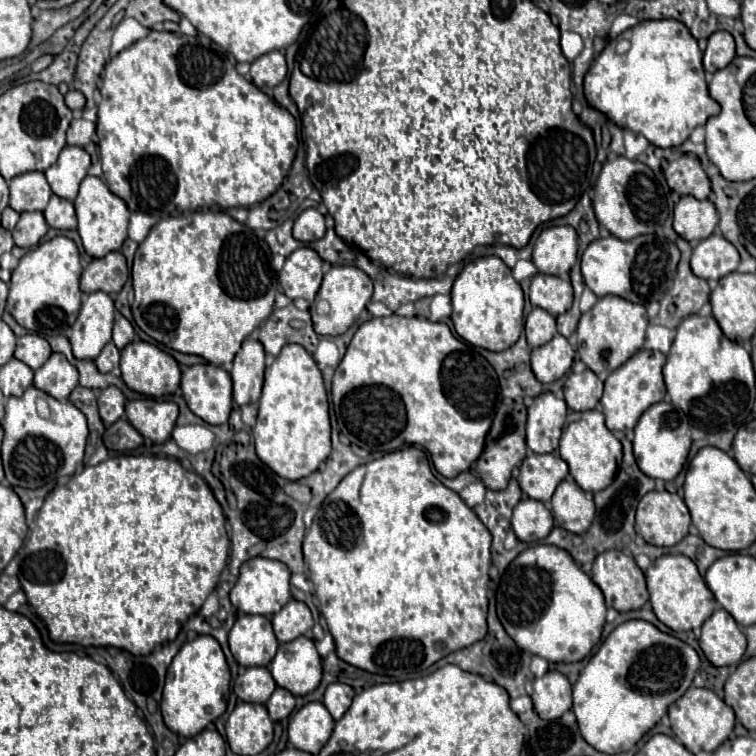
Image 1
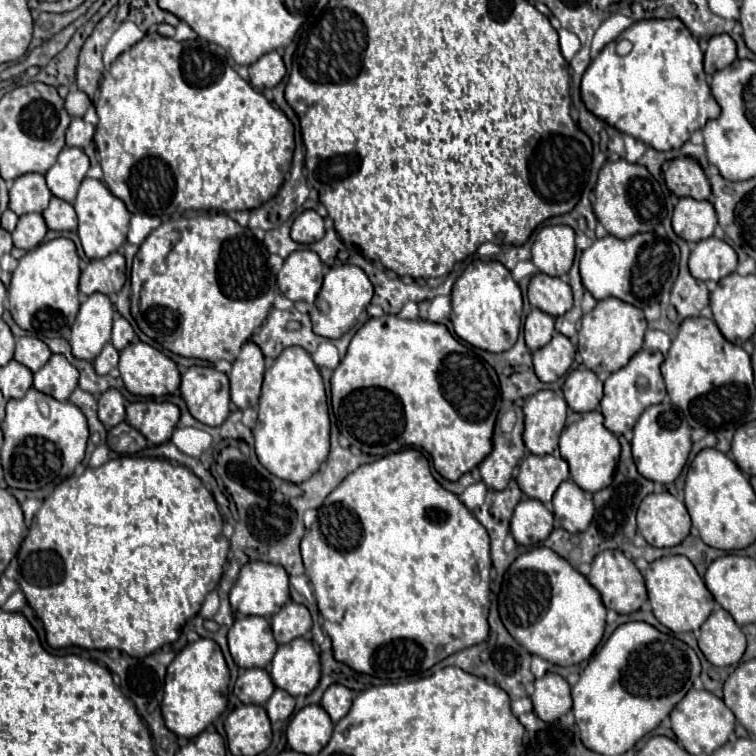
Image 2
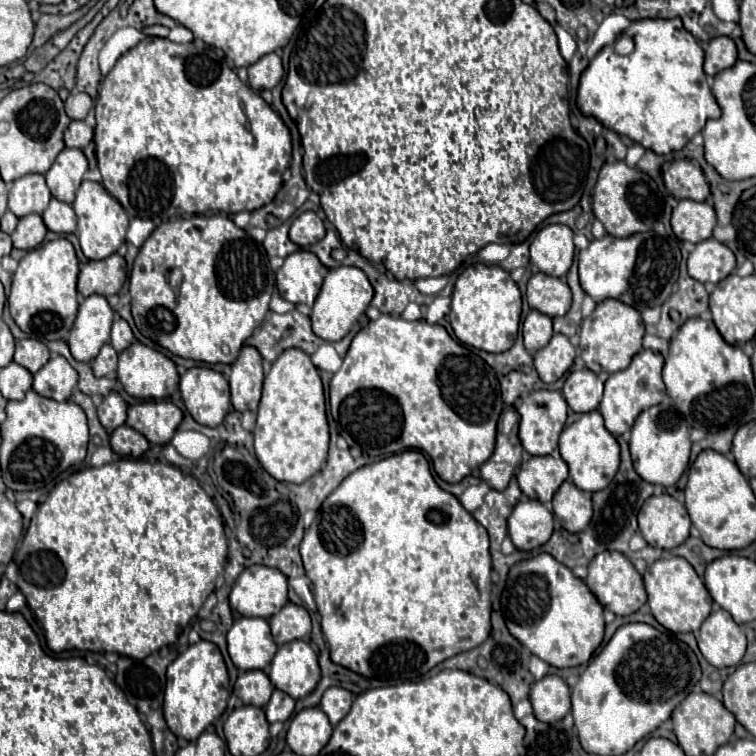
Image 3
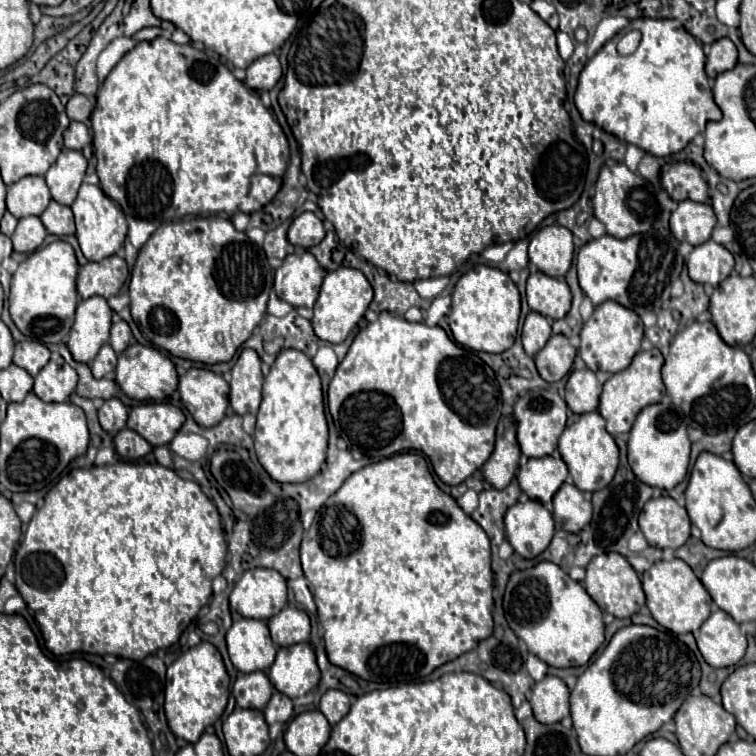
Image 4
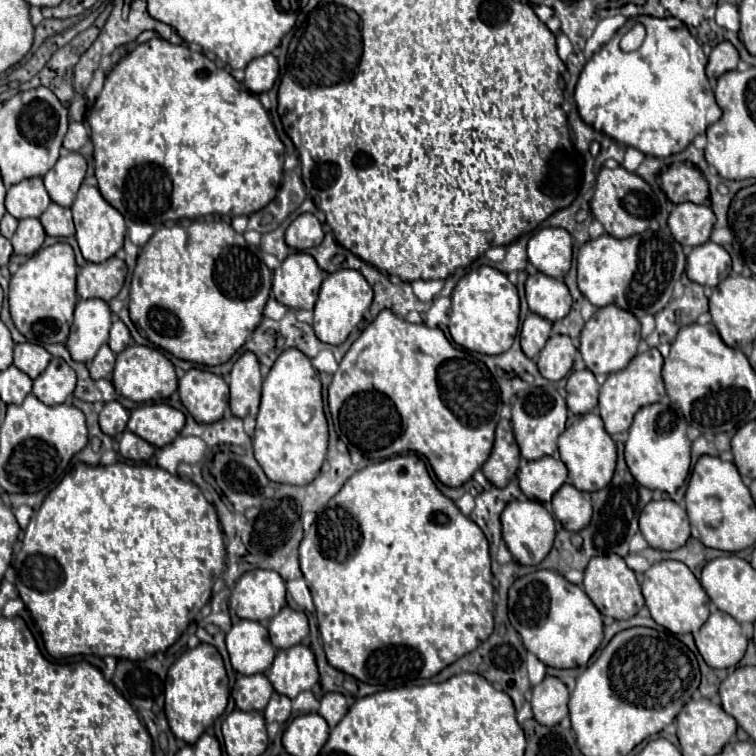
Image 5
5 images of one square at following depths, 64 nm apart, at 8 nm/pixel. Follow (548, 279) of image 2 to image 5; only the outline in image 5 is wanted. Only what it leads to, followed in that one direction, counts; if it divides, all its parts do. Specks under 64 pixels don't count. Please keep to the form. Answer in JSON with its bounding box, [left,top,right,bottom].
[526,272,572,322]

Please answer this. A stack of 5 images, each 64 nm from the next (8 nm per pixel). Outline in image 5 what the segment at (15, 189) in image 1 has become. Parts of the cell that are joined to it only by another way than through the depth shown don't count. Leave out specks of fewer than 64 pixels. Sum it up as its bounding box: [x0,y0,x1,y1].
[6,176,52,220]

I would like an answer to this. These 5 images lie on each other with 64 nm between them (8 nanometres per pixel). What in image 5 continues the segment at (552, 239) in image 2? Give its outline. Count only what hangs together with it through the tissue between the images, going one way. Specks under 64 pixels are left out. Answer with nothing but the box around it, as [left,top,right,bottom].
[528,228,572,280]

